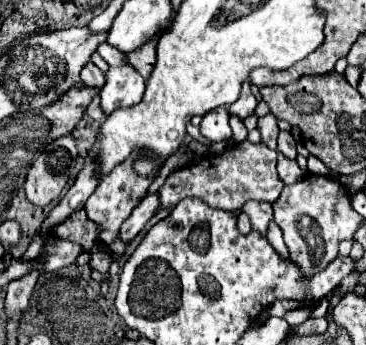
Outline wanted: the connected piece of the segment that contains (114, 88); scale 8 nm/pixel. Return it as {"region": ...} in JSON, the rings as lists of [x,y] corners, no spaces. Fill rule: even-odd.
{"region":[[[103,42],[97,52],[109,64],[109,70],[105,74],[107,82],[101,90],[103,112],[111,114],[117,108],[139,104],[145,92],[145,80],[127,62],[127,56],[107,42]]]}

